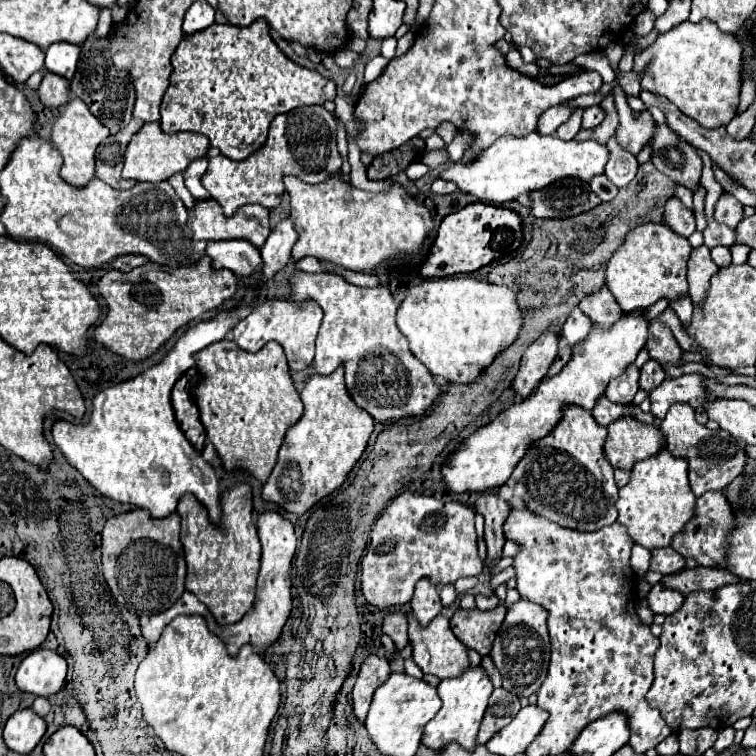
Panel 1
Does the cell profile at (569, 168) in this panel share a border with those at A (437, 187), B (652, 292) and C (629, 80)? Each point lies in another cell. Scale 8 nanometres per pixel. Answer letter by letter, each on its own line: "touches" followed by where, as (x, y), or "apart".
A: touches (450, 181)
B: apart
C: apart

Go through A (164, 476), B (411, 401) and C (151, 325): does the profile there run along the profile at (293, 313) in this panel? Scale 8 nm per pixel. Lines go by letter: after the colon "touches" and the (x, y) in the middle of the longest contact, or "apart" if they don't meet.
A: touches (240, 319)
B: touches (320, 323)
C: apart

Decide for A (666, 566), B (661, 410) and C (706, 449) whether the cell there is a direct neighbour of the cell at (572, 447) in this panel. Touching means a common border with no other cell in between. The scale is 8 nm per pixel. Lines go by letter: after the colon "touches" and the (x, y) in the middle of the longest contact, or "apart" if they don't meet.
A: apart
B: apart
C: apart

